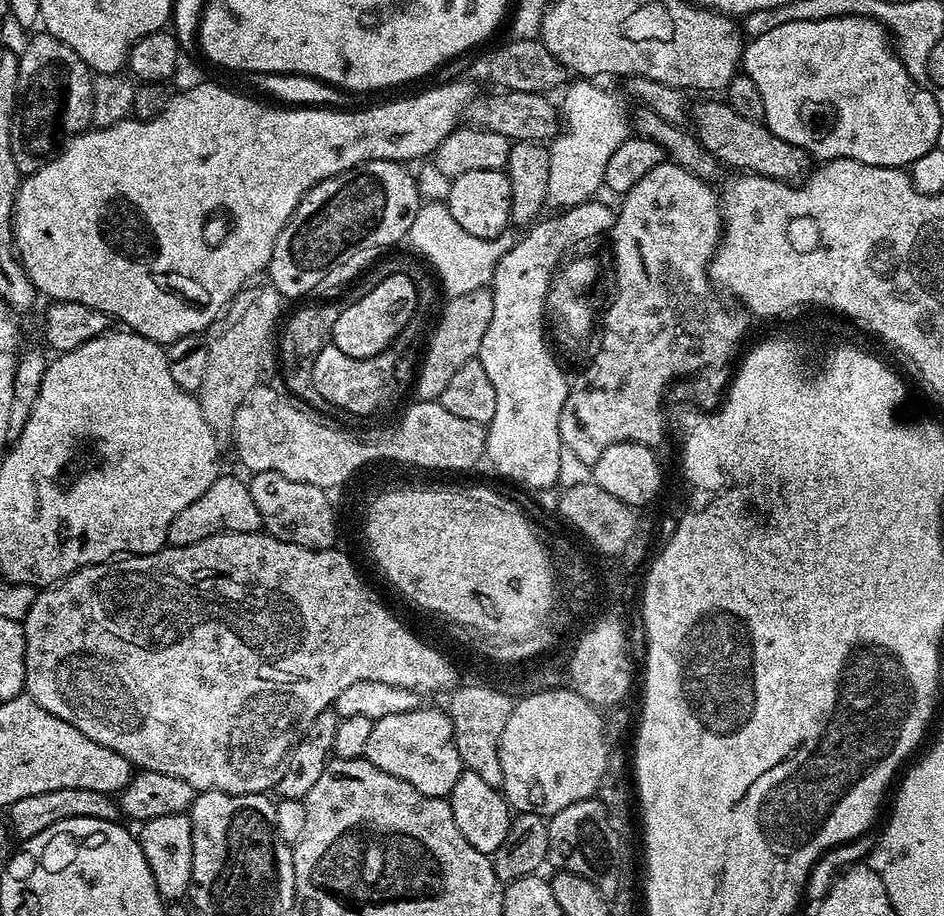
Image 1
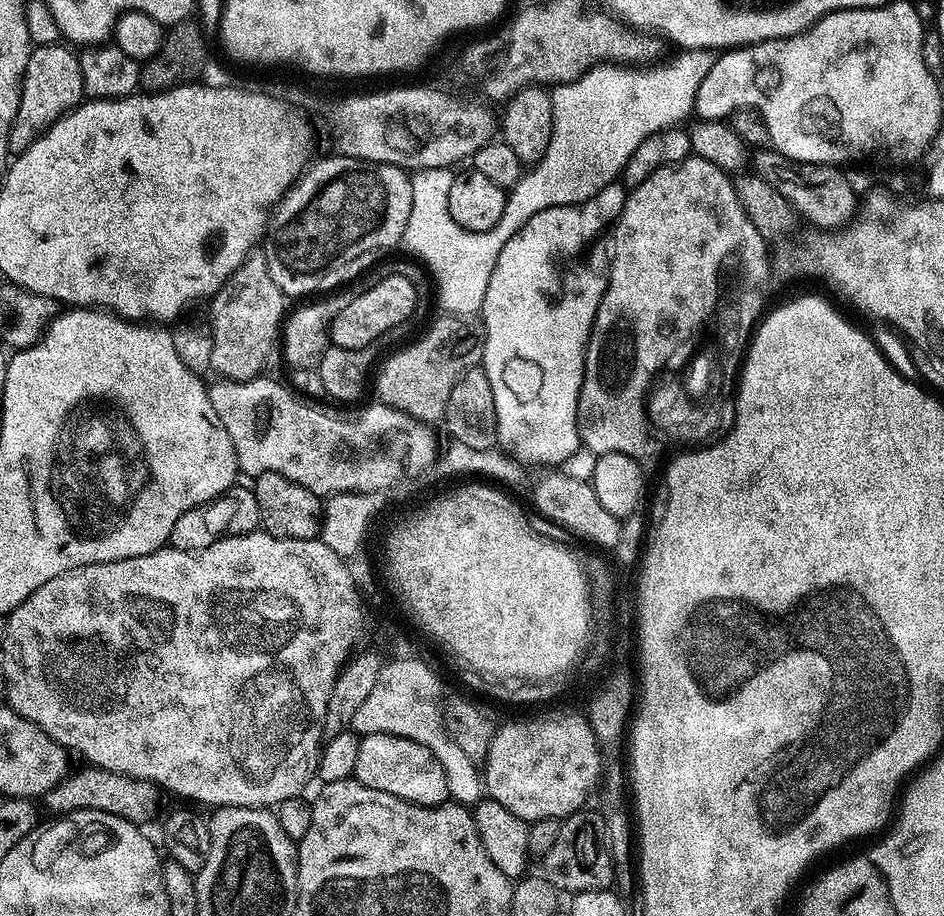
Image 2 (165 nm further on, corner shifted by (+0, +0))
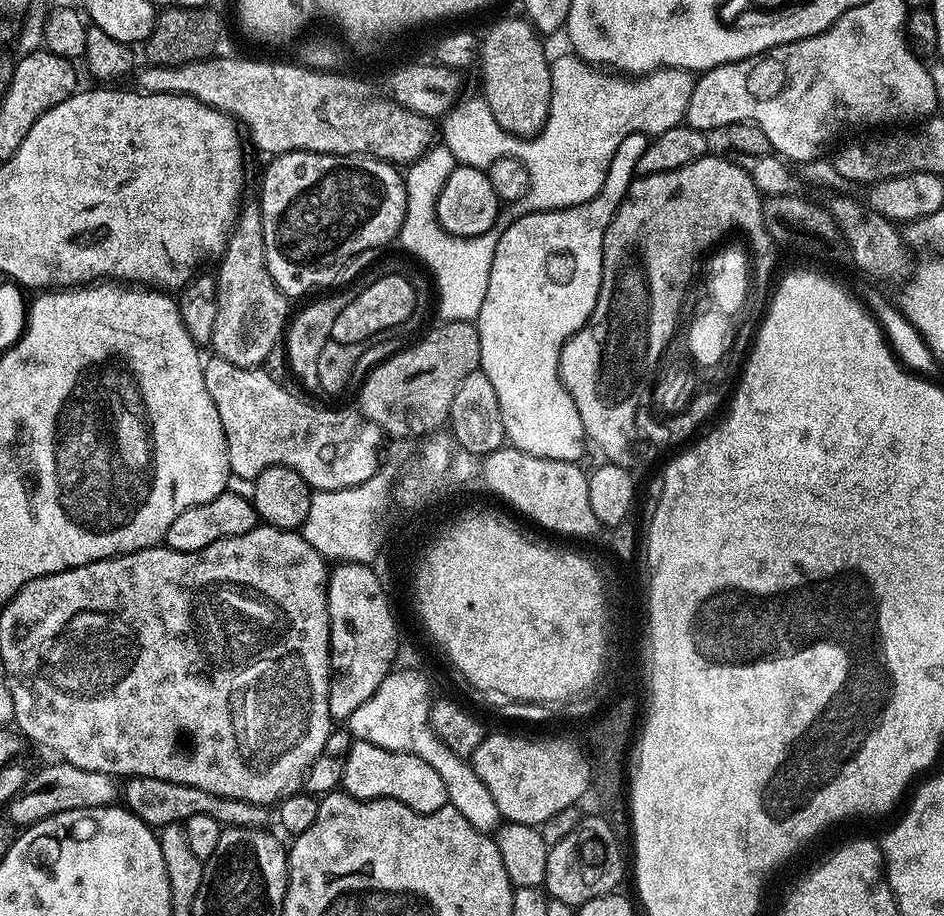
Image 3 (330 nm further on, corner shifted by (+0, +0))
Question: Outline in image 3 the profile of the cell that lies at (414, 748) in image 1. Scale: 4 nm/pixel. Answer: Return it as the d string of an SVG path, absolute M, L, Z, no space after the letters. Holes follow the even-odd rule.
M353 739L350 754L346 758L343 791L359 800L397 800L410 806L415 812L433 812L448 804L446 782L420 756L386 750L370 742Z

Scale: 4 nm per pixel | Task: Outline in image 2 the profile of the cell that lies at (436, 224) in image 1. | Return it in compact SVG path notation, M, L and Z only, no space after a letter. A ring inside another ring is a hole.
M685 48L677 51L677 56L669 64L656 66L621 66L611 62L597 64L586 74L565 84L557 84L551 89L552 97L552 137L550 146L546 146L546 154L535 166L521 175L520 180L507 193L508 201L502 210L502 218L490 230L475 232L462 226L457 228L432 228L432 216L410 216L406 222L406 230L402 241L403 247L417 252L419 259L426 265L435 291L440 291L440 304L445 313L453 316L472 318L483 309L486 286L490 282L490 274L494 274L494 266L498 262L498 254L514 234L534 214L547 208L563 204L581 204L586 202L598 190L613 183L623 173L630 154L650 134L660 132L664 128L677 127L689 115L693 115L696 107L698 86L702 86L706 74L710 74L710 66L714 59L711 48Z

